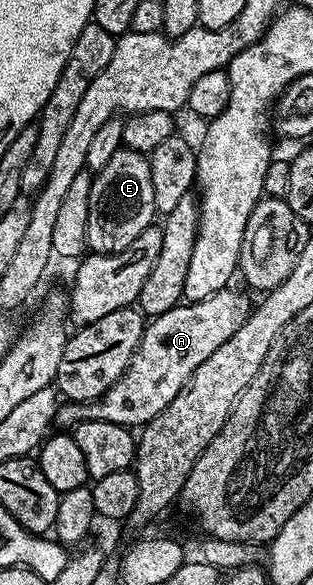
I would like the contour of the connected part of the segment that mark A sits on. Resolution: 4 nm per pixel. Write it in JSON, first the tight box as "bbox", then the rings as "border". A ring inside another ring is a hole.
{"bbox":[55,289,253,429],"border":[[[224,289],[213,297],[205,297],[196,303],[180,302],[178,307],[154,316],[144,326],[143,336],[129,361],[127,371],[112,385],[100,399],[91,403],[64,402],[56,410],[55,420],[63,429],[74,428],[85,419],[109,421],[132,429],[152,423],[157,416],[181,393],[181,389],[193,377],[197,365],[208,357],[249,318],[253,310],[253,299],[246,290]]]}

